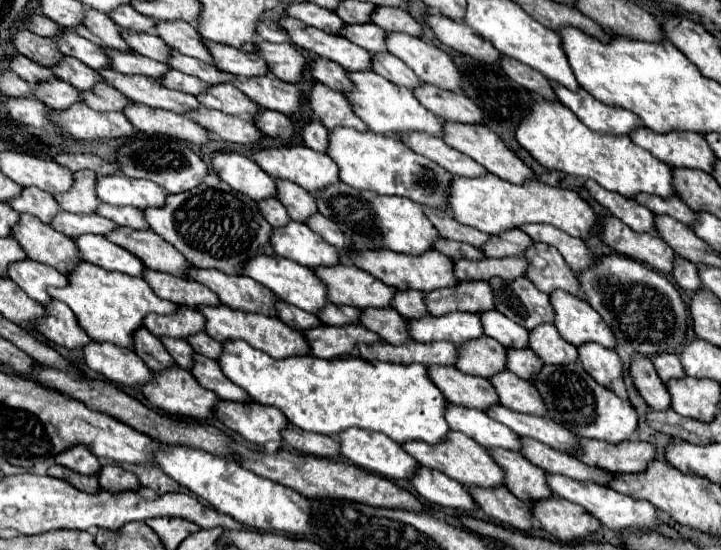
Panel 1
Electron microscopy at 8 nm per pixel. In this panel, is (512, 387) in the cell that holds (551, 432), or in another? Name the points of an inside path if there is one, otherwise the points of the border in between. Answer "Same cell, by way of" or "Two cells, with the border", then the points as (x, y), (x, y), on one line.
Two cells, with the border (499, 404), (504, 405), (504, 407), (508, 407), (508, 409), (519, 411), (520, 413), (547, 416)

